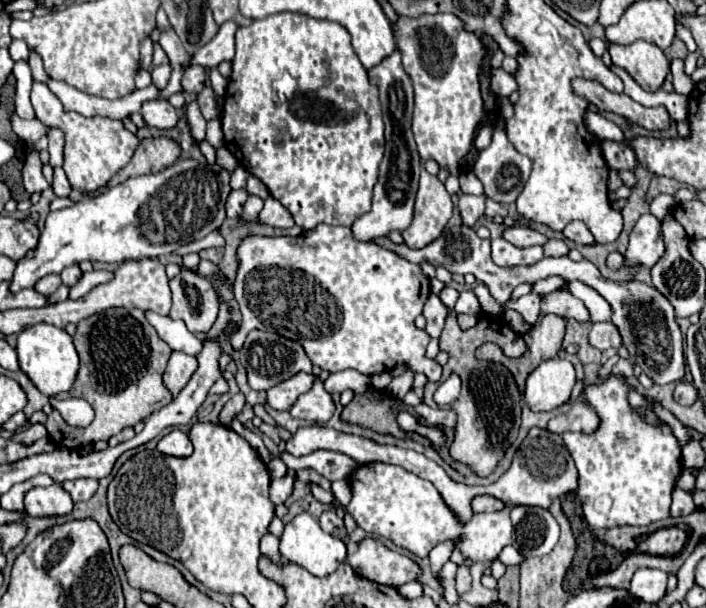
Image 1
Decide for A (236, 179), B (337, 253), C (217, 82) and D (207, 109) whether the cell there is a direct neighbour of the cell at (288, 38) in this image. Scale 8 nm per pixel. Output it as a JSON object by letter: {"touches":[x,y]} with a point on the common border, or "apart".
{"A":{"touches":[245,168]},"B":{"touches":[327,223]},"C":{"touches":[225,89]},"D":{"touches":[220,111]}}

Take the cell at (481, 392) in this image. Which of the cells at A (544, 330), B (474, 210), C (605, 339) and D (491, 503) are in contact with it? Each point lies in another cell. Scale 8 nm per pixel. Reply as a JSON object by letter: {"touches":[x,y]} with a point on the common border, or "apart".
{"A":{"touches":[514,379]},"B":"apart","C":"apart","D":"apart"}

